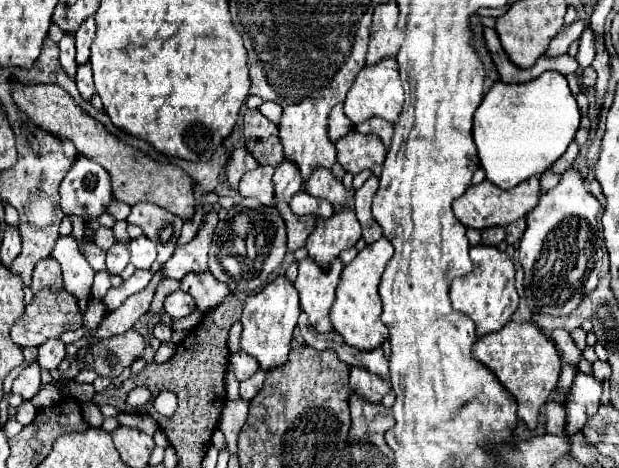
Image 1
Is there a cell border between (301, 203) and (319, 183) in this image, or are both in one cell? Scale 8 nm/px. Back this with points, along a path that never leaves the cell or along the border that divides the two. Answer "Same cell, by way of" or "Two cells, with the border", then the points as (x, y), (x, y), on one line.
Two cells, with the border (303, 189), (306, 192), (309, 192), (312, 196), (315, 196), (316, 198), (327, 200), (329, 203), (333, 204), (333, 207), (336, 208)

